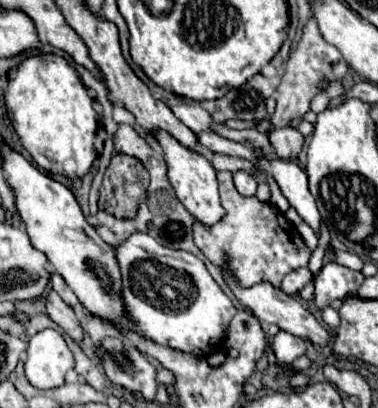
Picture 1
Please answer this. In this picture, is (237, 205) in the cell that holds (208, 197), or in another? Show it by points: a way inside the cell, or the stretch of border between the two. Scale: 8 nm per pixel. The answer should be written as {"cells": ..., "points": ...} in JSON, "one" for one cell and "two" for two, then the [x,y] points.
{"cells":"two","points":[[211,227],[218,223],[218,221],[221,221],[224,215],[226,215],[226,210],[222,207],[222,202],[220,201],[217,172]]}

